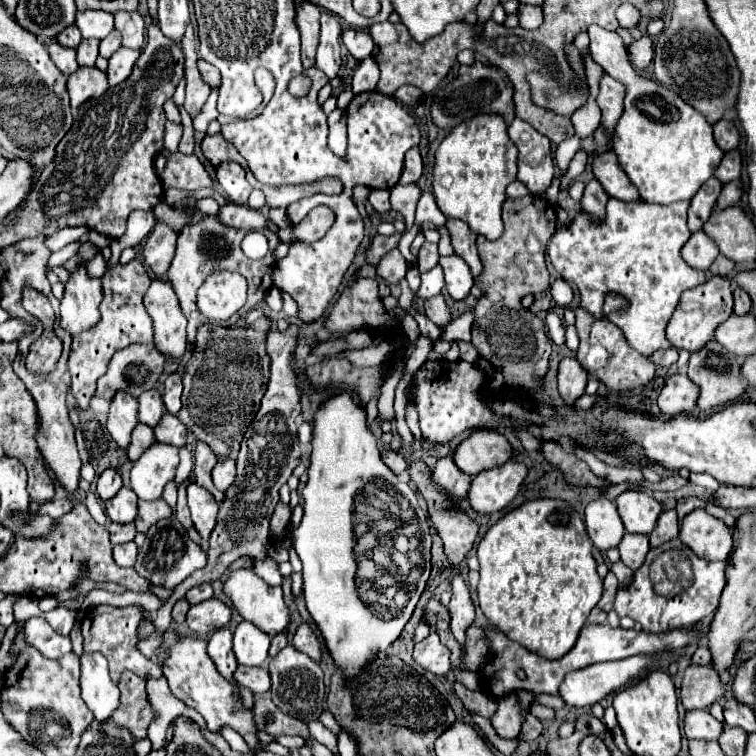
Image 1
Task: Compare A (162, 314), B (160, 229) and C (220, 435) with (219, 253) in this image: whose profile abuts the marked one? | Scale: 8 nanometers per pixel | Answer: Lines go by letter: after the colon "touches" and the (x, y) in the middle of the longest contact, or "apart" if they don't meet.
A: touches (180, 307)
B: touches (173, 257)
C: touches (197, 331)

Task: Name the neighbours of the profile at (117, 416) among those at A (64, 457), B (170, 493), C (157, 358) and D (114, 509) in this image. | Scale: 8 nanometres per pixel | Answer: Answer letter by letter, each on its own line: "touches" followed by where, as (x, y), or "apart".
A: apart
B: apart
C: touches (124, 392)
D: apart

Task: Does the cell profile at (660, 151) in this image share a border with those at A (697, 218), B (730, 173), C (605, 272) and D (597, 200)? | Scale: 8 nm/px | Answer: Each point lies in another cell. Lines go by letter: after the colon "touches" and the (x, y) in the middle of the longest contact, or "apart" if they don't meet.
A: touches (700, 186)
B: touches (719, 163)
C: touches (665, 204)
D: apart

